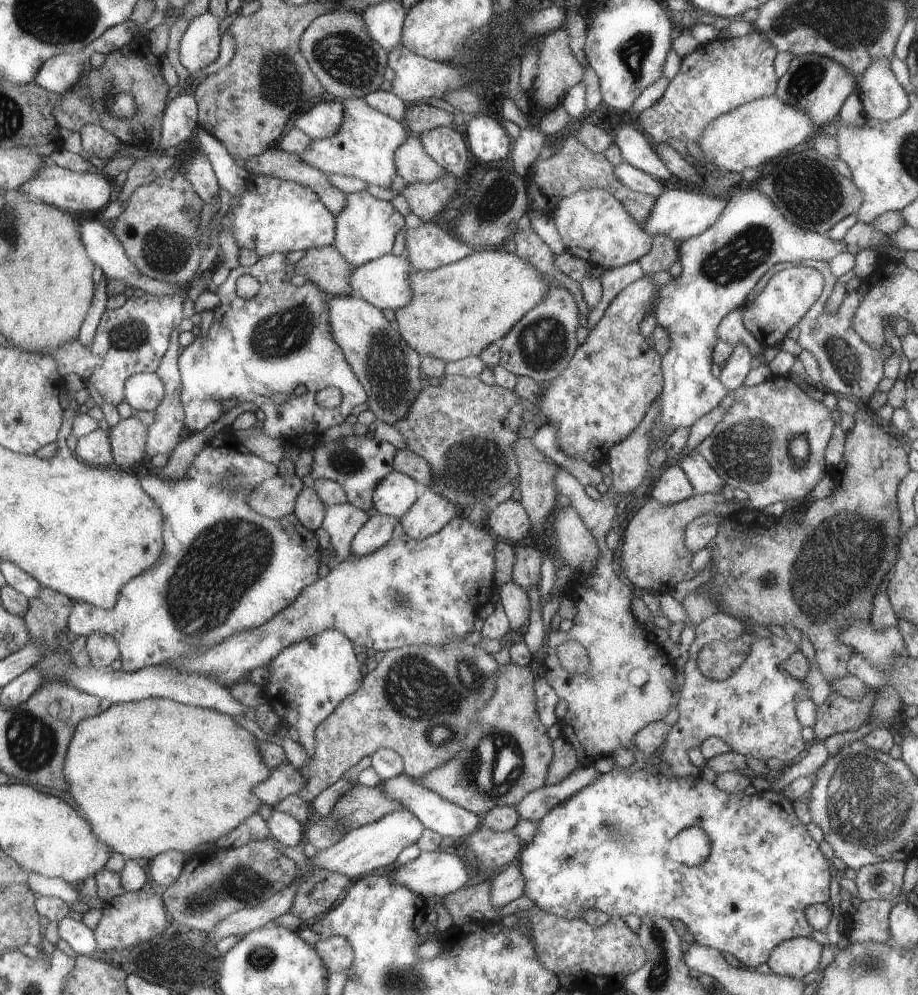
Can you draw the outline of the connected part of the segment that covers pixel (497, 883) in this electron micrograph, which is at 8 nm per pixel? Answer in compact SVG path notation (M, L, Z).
M517 862L510 863L490 882L490 902L494 909L500 909L524 895L525 882Z

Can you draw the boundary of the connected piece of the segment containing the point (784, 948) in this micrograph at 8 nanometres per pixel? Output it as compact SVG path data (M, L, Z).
M796 937L780 943L767 960L772 972L802 979L820 964L823 946L810 937Z

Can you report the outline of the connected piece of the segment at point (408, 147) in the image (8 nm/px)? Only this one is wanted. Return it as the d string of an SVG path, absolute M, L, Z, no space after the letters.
M409 133L407 141L396 149L394 162L397 174L404 178L407 184L429 183L448 173L430 158L422 148L421 140L412 133Z

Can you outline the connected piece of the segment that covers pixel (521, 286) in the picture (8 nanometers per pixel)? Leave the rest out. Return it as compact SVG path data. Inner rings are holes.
M502 248L474 250L474 252L466 258L444 265L443 267L431 271L416 271L411 274L410 283L414 296L406 306L395 311L396 324L398 324L399 331L403 333L403 340L407 341L416 352L419 352L422 358L431 356L447 363L466 359L469 356L479 355L489 344L494 342L499 343L500 339L506 335L531 308L534 308L535 304L543 301L546 296L546 280L542 280L539 269L534 268L528 261L525 261L519 256L508 254L508 251Z

